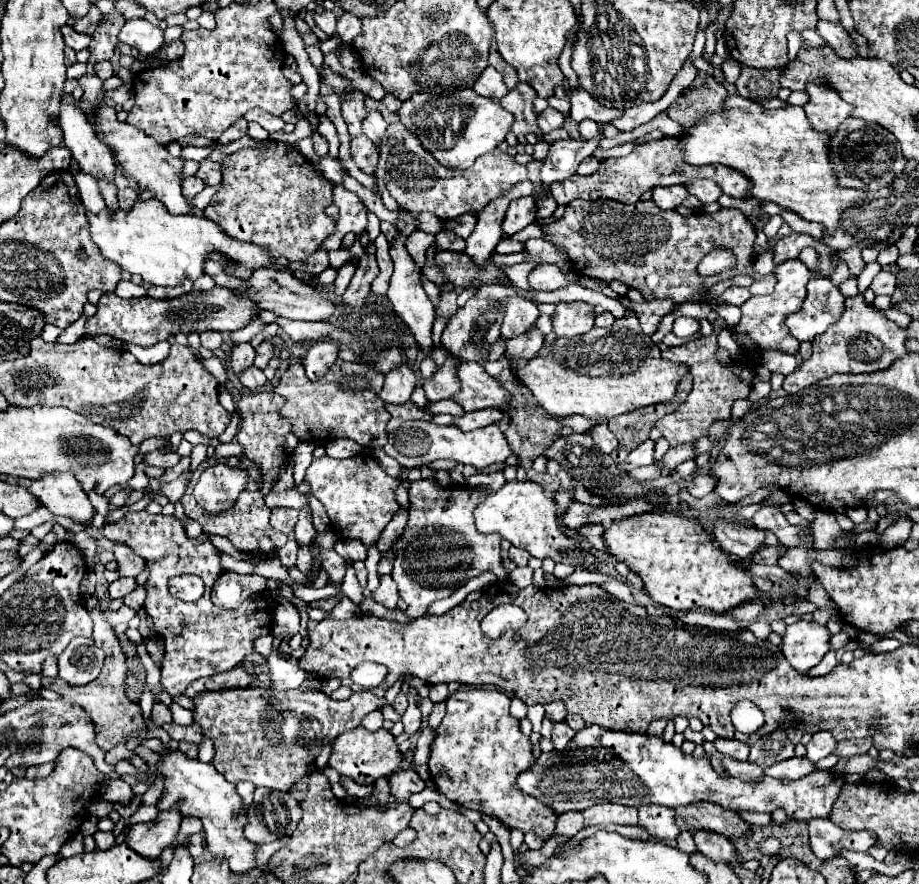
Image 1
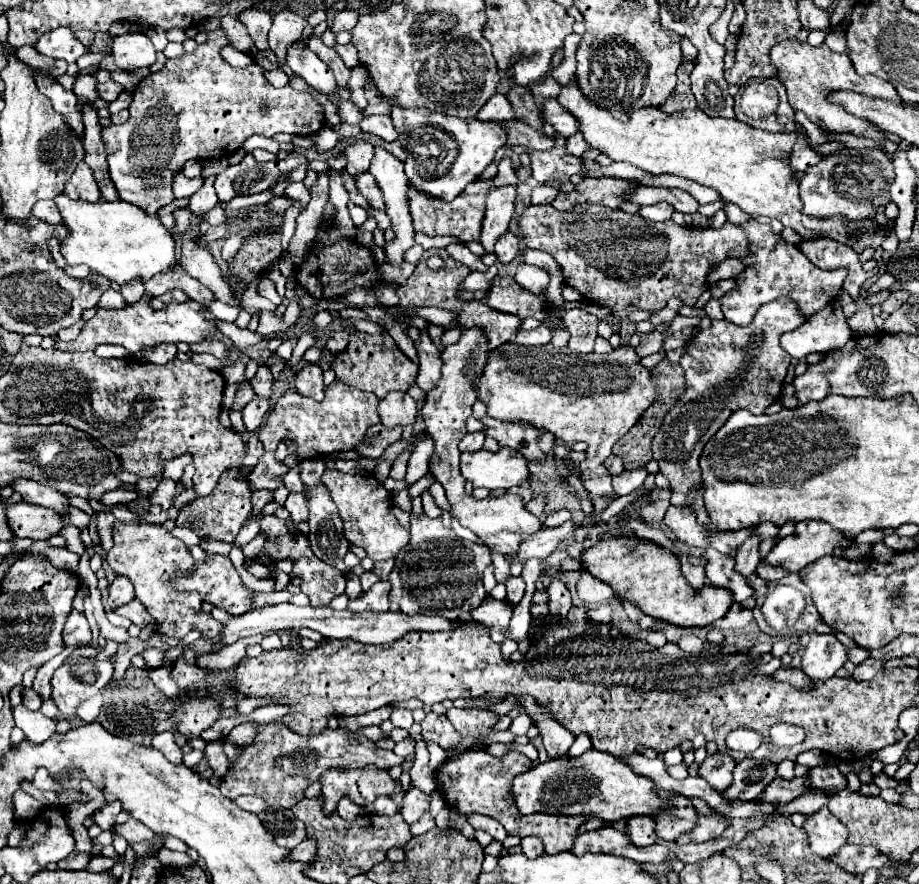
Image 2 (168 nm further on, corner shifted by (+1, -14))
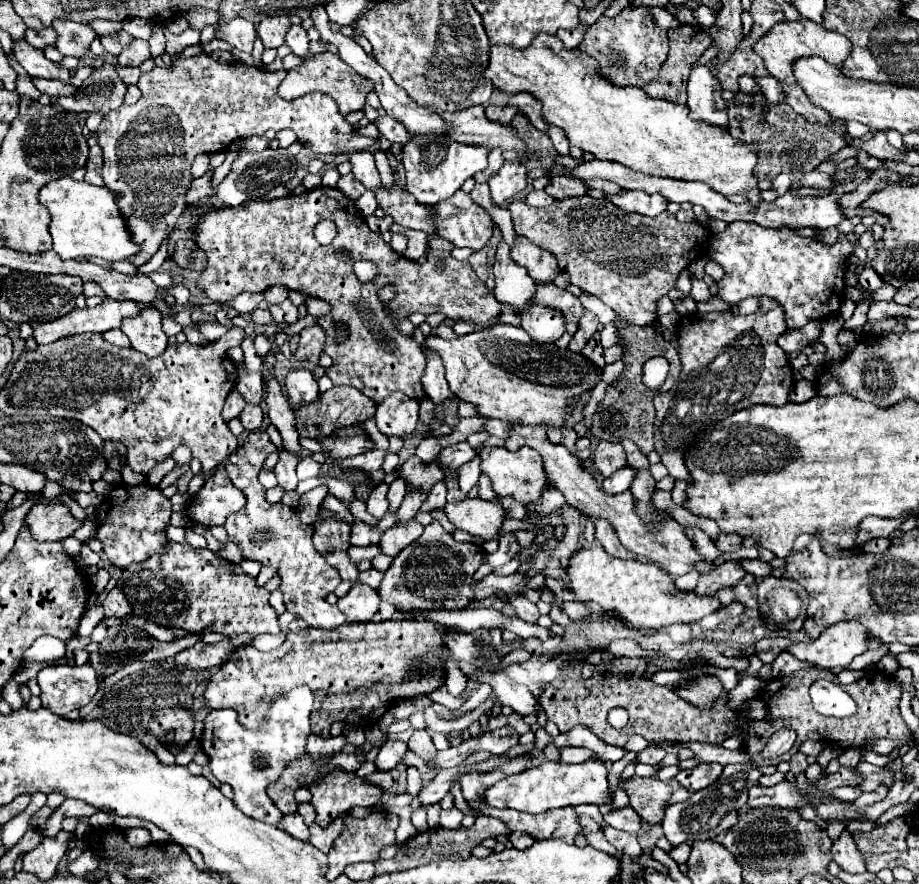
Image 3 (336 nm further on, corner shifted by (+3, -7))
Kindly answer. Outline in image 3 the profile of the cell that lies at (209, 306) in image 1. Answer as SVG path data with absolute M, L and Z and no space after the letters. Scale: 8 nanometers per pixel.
M106 299L92 309L74 309L72 313L50 323L34 323L34 339L44 345L78 333L104 333L120 327L124 319L140 315L140 311L142 303L138 301Z

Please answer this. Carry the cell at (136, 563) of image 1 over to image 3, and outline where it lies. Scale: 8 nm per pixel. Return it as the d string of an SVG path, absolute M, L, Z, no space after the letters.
M118 585L112 591L108 591L102 607L104 607L106 617L128 617L132 611L132 607L128 605L128 599L124 597L122 587L118 587Z

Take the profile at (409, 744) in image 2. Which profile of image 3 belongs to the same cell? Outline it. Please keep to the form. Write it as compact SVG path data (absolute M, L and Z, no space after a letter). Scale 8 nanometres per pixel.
M386 741L380 751L378 751L378 757L376 757L376 767L384 767L384 769L390 769L390 767L396 767L396 763L400 761L400 757L404 755L404 751L408 749L408 745L404 741Z

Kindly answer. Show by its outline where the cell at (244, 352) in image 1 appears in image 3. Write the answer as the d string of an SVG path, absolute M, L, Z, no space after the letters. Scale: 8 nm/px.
M232 389L232 393L226 397L226 403L224 403L224 409L222 409L222 417L226 421L238 417L240 411L244 409L244 405L246 405L244 397L240 397L240 393L236 393L236 389Z

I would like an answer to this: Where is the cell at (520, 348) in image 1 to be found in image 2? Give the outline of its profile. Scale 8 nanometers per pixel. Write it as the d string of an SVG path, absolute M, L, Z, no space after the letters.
M540 324L532 330L520 330L514 336L514 344L522 344L522 346L540 346L540 344L548 344L552 340L552 332L546 324Z

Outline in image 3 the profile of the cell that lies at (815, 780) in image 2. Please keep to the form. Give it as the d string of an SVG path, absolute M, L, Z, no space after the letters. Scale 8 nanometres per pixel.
M860 761L856 767L854 767L854 773L860 777L860 783L856 785L860 791L868 793L868 791L874 791L880 783L886 783L886 787L892 785L892 775L888 771L884 771L882 767L874 767L866 761Z

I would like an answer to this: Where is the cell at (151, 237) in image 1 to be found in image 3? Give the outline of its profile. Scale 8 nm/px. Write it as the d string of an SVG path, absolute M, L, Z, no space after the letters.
M70 177L50 181L40 189L40 203L46 205L52 215L52 223L50 223L50 235L54 241L52 249L60 255L60 259L68 261L80 255L88 255L88 257L100 257L106 261L126 261L138 253L140 247L136 247L136 243L132 241L128 223L124 221L120 207L118 207L118 199L120 195L112 193L108 187L94 187L86 181L74 181Z

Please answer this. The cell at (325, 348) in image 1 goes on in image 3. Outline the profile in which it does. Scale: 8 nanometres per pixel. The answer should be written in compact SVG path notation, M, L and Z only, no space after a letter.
M306 367L292 369L286 375L286 387L288 387L288 401L292 409L298 409L304 403L312 403L320 397L318 383L312 377L312 371Z

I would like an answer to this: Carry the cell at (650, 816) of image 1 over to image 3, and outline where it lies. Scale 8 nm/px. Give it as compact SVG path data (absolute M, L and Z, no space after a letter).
M622 807L622 809L612 809L608 815L604 815L604 821L614 827L622 829L626 833L638 833L642 827L640 815L632 807Z

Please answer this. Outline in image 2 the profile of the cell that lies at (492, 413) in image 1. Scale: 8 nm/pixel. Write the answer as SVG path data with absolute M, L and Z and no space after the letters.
M466 434L460 442L460 452L478 452L484 444L484 434Z

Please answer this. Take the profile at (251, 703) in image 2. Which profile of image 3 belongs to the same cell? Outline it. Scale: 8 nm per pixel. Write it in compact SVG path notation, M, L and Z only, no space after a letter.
M302 689L282 695L266 715L266 725L258 731L246 731L238 723L238 713L234 709L214 709L206 717L202 749L210 757L212 775L234 789L232 801L244 815L270 825L276 825L282 817L282 813L266 795L266 787L280 777L280 767L276 767L276 763L282 763L284 769L292 759L304 755L306 737L310 735L312 701L314 697Z

